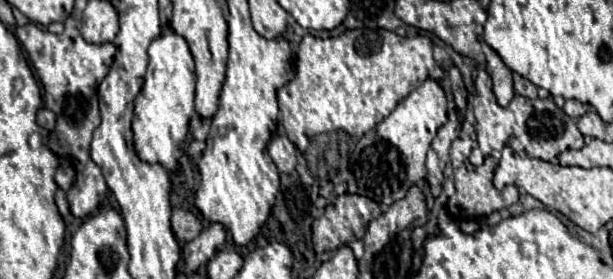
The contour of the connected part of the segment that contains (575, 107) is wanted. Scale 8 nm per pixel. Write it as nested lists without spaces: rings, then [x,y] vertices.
[[[571,99],[571,101],[565,101],[563,111],[565,111],[569,117],[581,117],[581,115],[587,113],[587,105],[583,105],[583,103]]]

